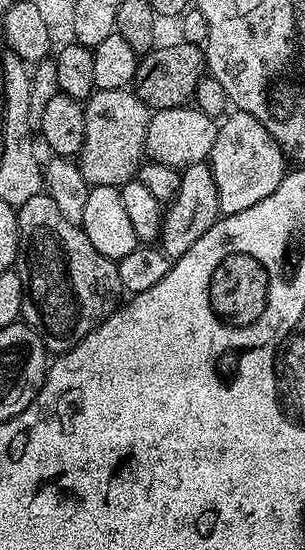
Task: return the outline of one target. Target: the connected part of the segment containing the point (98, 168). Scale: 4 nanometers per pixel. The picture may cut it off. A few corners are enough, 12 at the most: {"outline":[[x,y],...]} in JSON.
{"outline":[[134,91],[84,103],[87,184],[138,175],[152,109]]}

